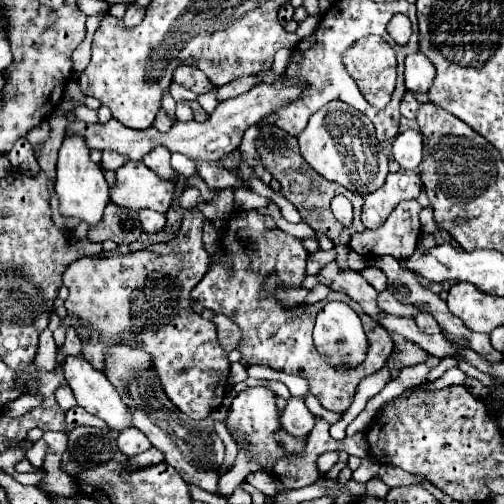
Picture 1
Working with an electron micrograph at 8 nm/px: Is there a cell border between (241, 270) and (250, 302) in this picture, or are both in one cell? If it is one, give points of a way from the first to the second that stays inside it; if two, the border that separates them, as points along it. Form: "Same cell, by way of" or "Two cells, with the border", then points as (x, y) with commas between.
Same cell, by way of (251, 286)

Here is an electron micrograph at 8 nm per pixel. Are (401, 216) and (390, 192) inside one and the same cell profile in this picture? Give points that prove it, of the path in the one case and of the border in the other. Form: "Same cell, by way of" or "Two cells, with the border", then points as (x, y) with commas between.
Two cells, with the border (366, 229), (381, 227), (382, 223), (388, 219), (392, 211), (402, 201), (417, 200)

